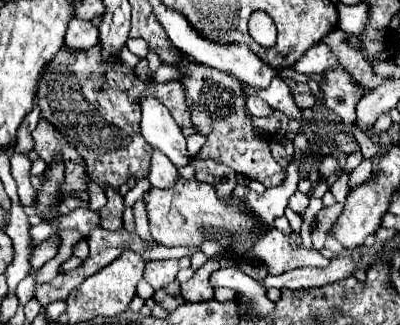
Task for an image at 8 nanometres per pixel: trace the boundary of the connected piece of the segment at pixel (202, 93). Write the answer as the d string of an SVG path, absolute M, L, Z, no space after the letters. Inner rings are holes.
M187 65L185 71L185 97L187 107L191 109L191 121L193 121L193 107L209 107L205 117L201 117L199 127L203 133L207 133L207 141L197 153L197 159L213 159L215 163L223 163L235 173L243 173L249 179L255 179L263 183L265 187L279 185L285 177L285 169L279 167L279 163L273 159L269 151L267 139L259 139L253 135L253 125L245 117L245 95L241 91L241 81L229 77L227 73L221 73L217 69L209 69L205 65Z

